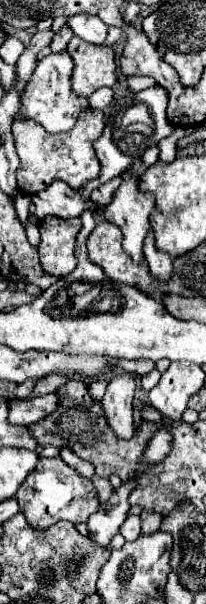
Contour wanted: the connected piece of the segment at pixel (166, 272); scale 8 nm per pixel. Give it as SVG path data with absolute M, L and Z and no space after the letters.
M149 234L149 238L145 240L145 258L147 258L147 266L153 278L157 278L157 282L167 284L171 280L173 274L173 258L169 254L163 254L155 248L153 244L153 234Z

